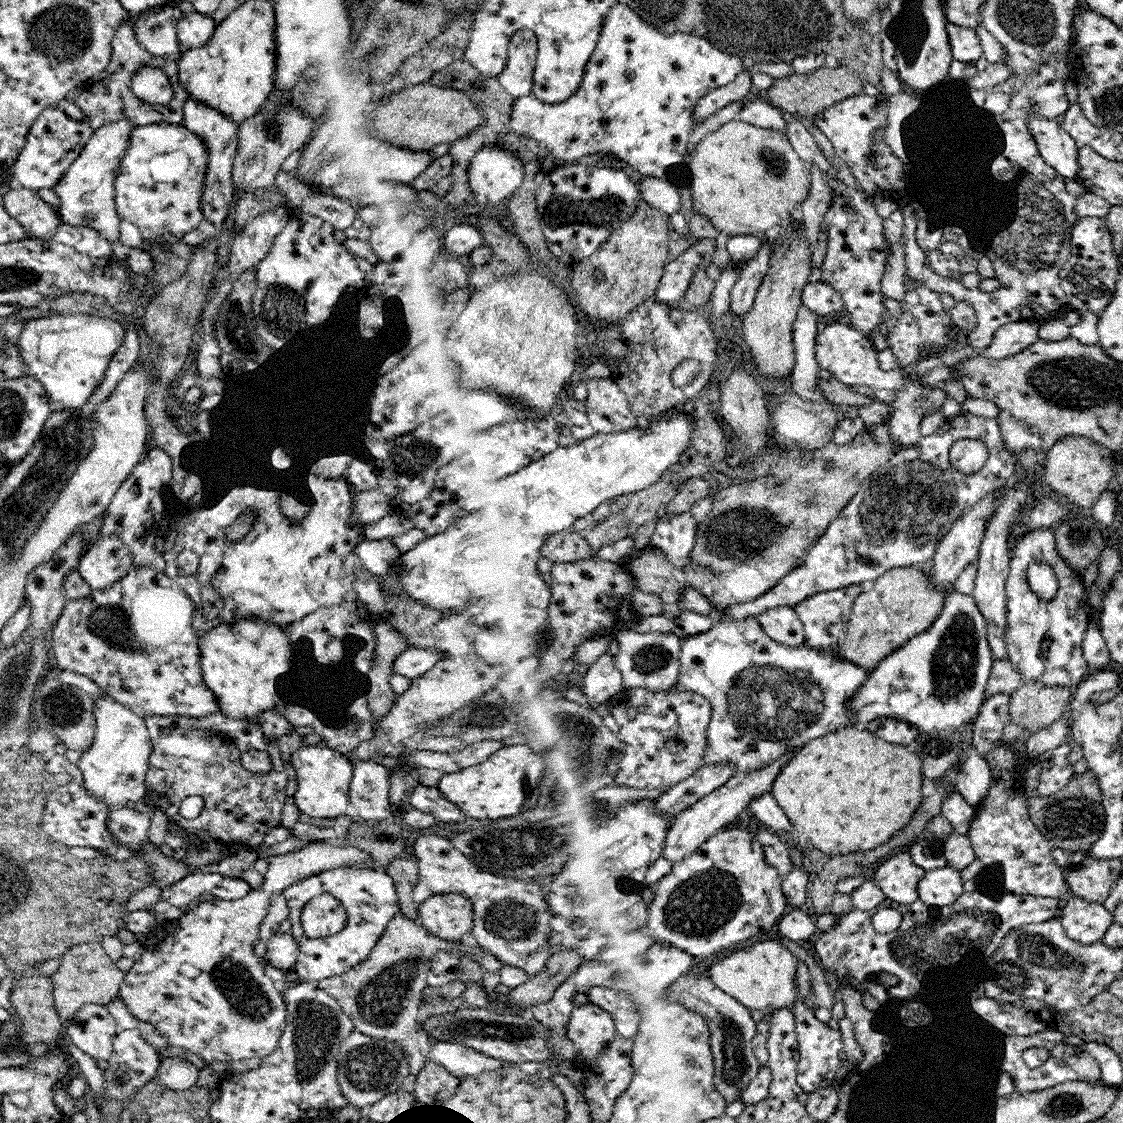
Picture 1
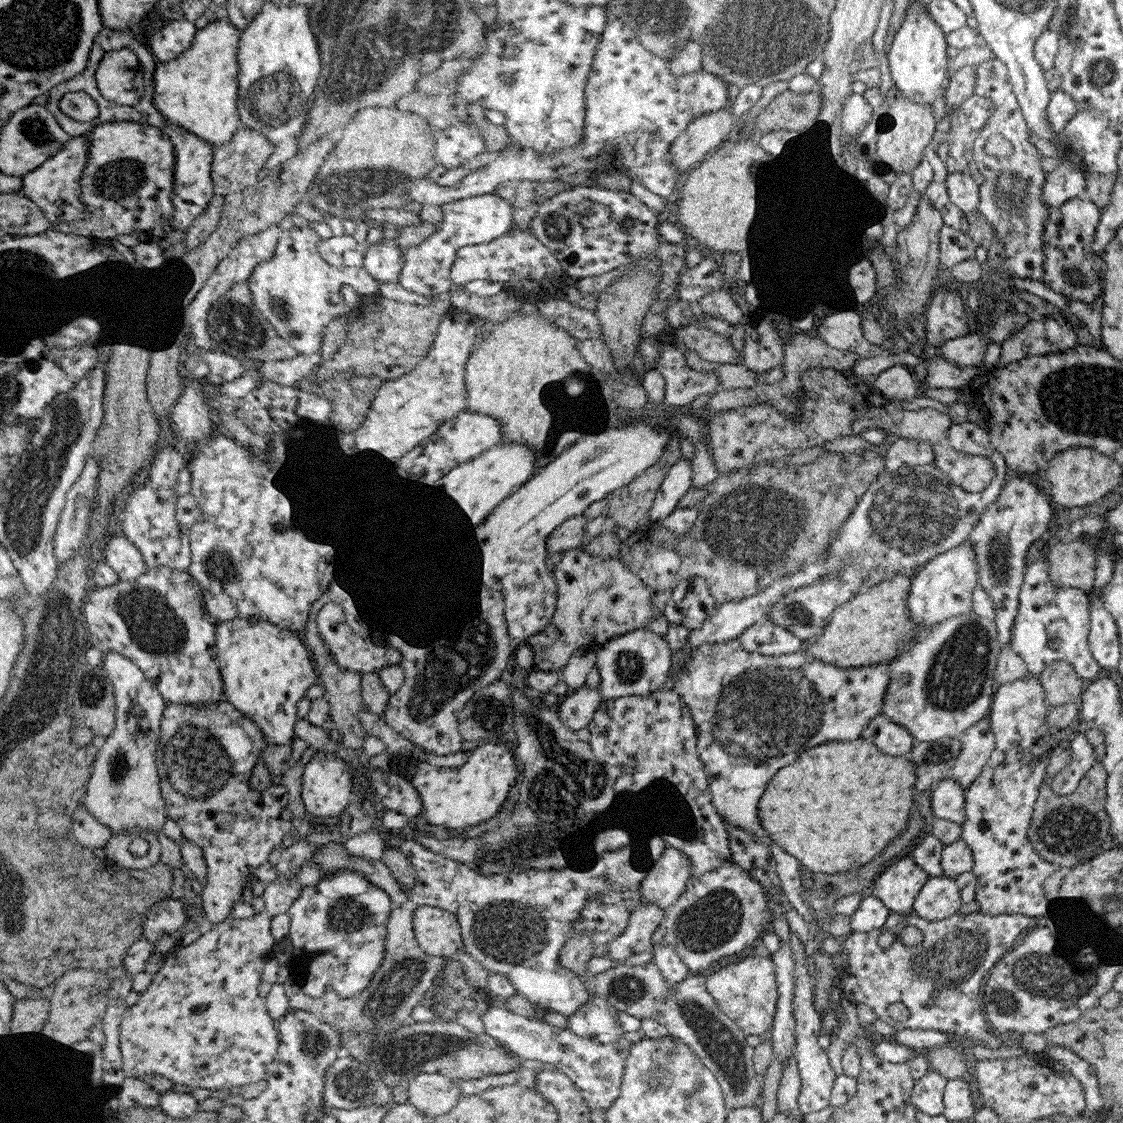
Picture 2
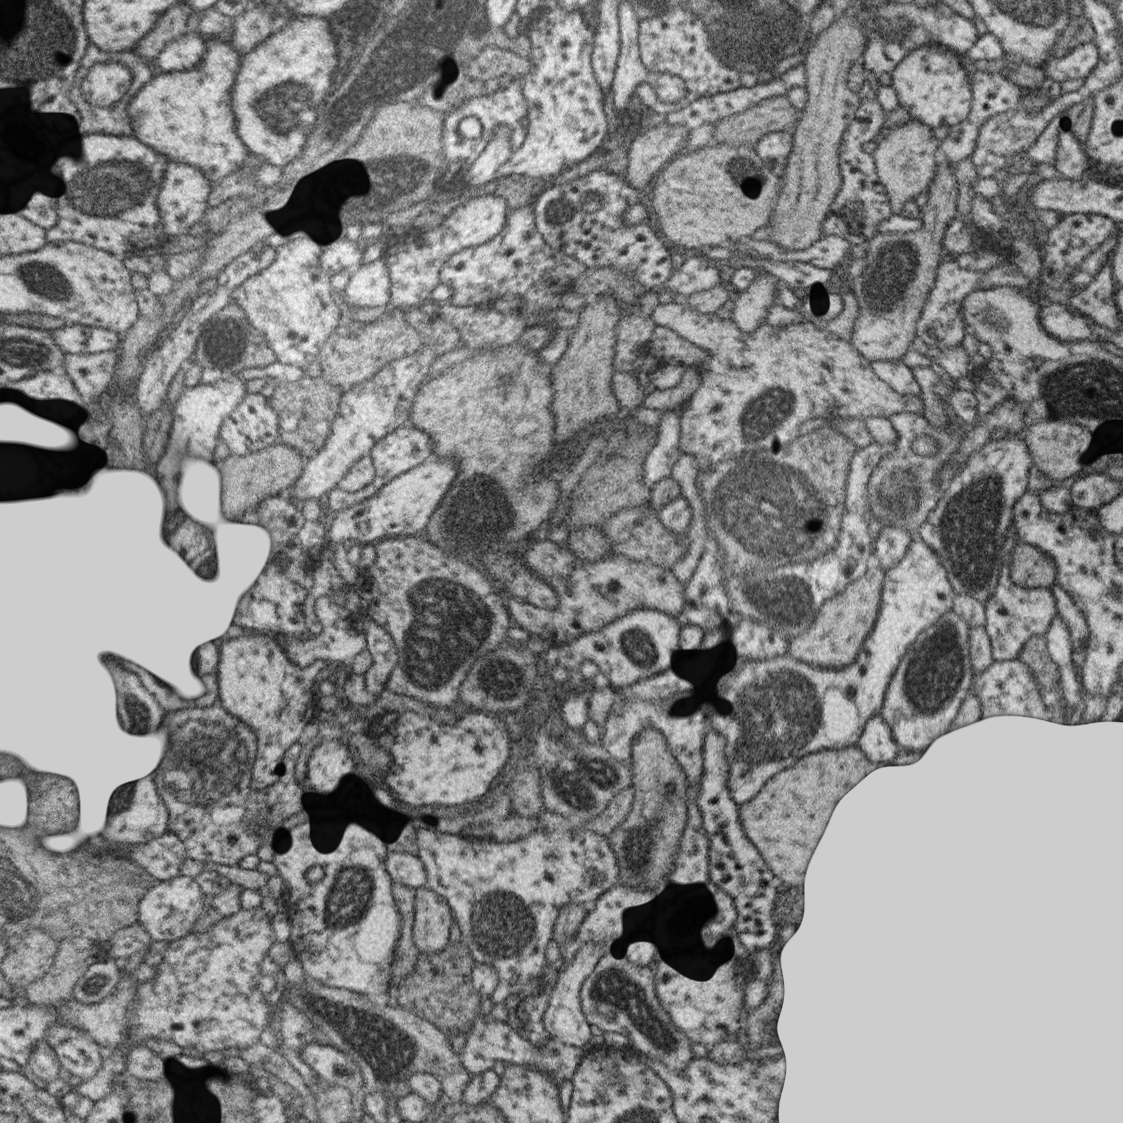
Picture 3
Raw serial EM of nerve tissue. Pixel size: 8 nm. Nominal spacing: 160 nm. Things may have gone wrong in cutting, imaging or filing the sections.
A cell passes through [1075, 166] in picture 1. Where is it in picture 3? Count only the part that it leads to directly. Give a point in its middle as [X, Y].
[1025, 4]

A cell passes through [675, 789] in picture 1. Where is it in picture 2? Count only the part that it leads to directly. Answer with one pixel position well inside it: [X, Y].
[514, 921]

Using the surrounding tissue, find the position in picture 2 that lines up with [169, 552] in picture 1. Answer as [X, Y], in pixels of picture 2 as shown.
[187, 531]

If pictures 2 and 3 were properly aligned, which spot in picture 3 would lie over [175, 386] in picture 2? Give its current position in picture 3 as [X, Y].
[176, 400]

